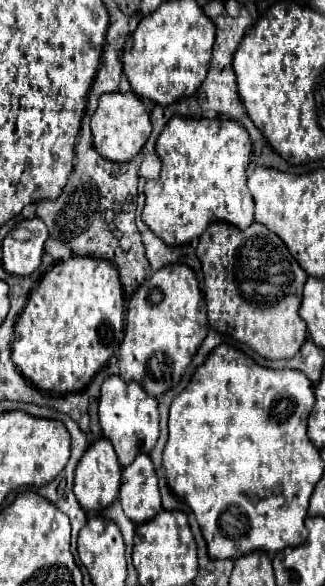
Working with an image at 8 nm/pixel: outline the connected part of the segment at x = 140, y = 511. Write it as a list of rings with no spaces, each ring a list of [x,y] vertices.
[[[138,454],[138,458],[122,470],[120,502],[124,514],[134,524],[148,522],[154,514],[158,514],[158,510],[162,510],[158,478],[148,454]]]

